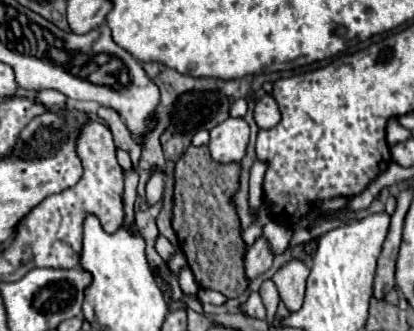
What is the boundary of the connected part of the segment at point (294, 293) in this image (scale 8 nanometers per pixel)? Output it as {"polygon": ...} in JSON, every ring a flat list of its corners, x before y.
{"polygon":[[289,261,273,275,281,301,285,303,285,307,291,313,295,313,303,307,307,277,309,277,309,269,305,267,303,261]]}

